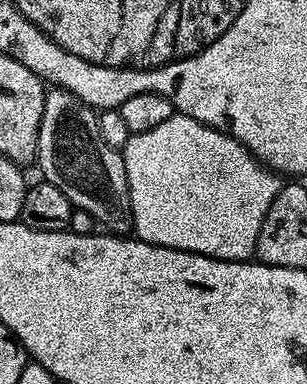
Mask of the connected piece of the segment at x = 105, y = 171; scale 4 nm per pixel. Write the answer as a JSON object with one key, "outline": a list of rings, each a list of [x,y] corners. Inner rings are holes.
{"outline":[[[54,86],[46,93],[38,131],[37,164],[42,171],[41,179],[64,190],[64,198],[68,198],[75,208],[88,210],[99,225],[106,227],[107,224],[111,233],[131,231],[128,174],[124,170],[121,151],[100,138],[98,112],[67,88]]]}

